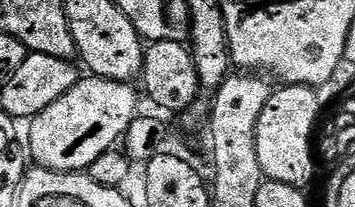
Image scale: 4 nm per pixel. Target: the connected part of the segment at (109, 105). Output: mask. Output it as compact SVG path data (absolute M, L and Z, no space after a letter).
M95 76L81 77L80 81L66 92L66 96L58 96L50 108L46 108L41 114L37 114L31 119L30 142L27 149L30 151L30 158L36 166L45 166L48 170L57 170L58 172L84 172L102 152L113 149L125 137L131 122L138 116L136 110L140 106L141 95L136 95L137 87L127 82L115 82Z

